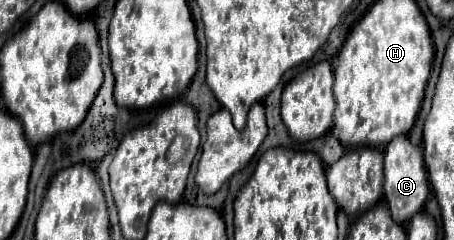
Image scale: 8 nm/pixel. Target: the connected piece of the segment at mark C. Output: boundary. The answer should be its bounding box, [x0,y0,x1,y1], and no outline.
[385,135,429,223]

